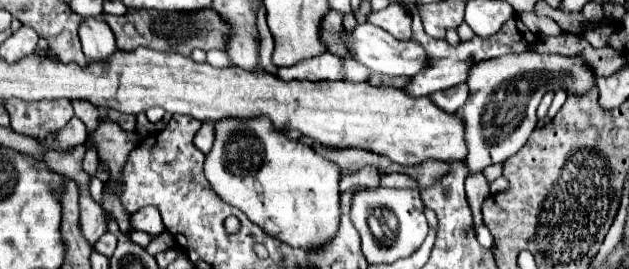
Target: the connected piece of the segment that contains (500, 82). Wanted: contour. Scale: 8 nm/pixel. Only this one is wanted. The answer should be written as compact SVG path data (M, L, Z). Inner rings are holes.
M528 51L520 55L502 55L496 59L474 61L474 65L470 65L466 83L470 87L470 97L460 109L468 147L464 163L470 173L480 173L488 165L502 163L506 157L522 149L536 127L536 107L550 85L552 89L558 85L566 87L568 93L580 95L590 87L596 87L596 73L580 55L566 57L560 53L540 55Z

